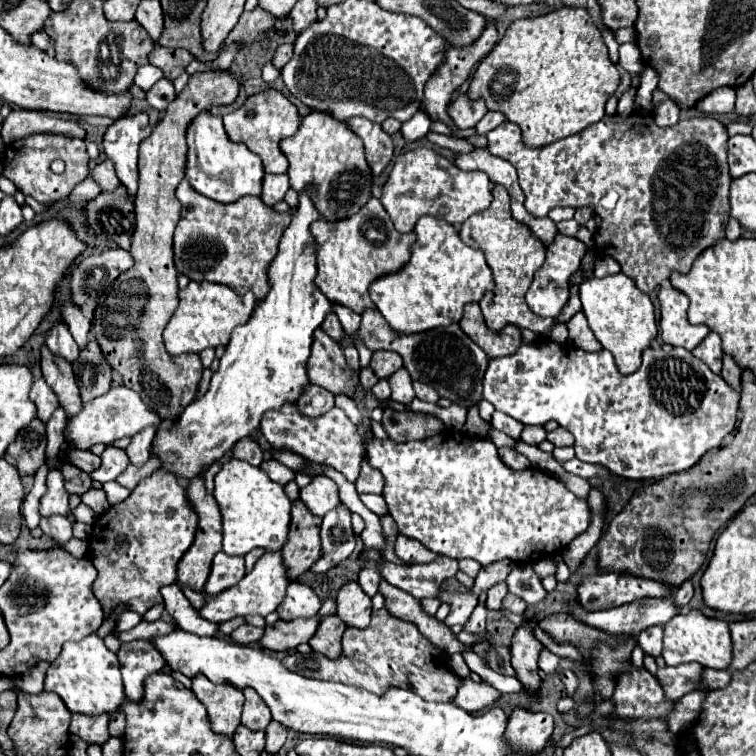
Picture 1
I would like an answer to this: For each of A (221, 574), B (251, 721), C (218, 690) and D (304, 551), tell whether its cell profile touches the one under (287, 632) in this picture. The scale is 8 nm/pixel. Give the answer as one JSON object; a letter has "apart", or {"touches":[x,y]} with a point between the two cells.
{"A":"apart","B":"apart","C":"apart","D":"apart"}

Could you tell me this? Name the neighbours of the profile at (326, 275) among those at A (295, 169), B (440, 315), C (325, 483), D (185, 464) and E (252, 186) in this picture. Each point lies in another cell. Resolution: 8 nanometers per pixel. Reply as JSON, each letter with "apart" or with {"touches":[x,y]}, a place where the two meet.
{"A":{"touches":[348,215]},"B":{"touches":[392,271]},"C":"apart","D":{"touches":[316,261]},"E":"apart"}

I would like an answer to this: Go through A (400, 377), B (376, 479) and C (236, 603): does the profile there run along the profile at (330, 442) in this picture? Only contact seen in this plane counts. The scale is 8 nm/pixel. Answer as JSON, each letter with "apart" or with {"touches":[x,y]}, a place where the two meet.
{"A":"apart","B":{"touches":[359,470]},"C":"apart"}

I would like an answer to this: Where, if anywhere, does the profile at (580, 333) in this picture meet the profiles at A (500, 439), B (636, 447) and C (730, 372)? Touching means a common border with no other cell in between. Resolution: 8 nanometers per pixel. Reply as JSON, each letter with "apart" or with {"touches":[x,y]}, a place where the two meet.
{"A":"apart","B":{"touches":[583,349]},"C":"apart"}

